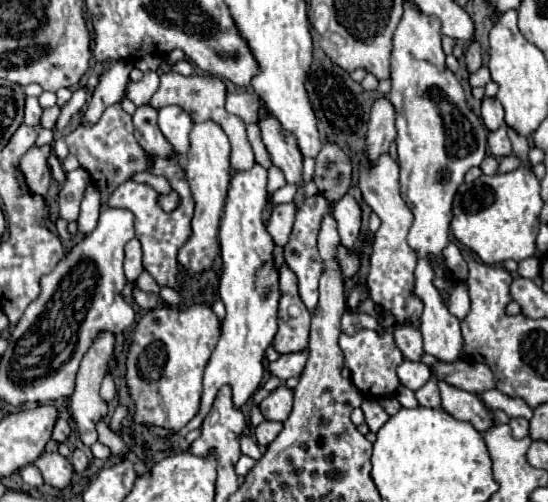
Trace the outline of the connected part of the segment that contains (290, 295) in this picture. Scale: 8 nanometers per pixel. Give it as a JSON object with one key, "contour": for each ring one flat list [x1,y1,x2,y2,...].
{"contour":[[281,264,281,302,279,302,279,332,275,334,275,350,279,354,301,352,309,344,311,314,299,298,297,276,289,266]]}

